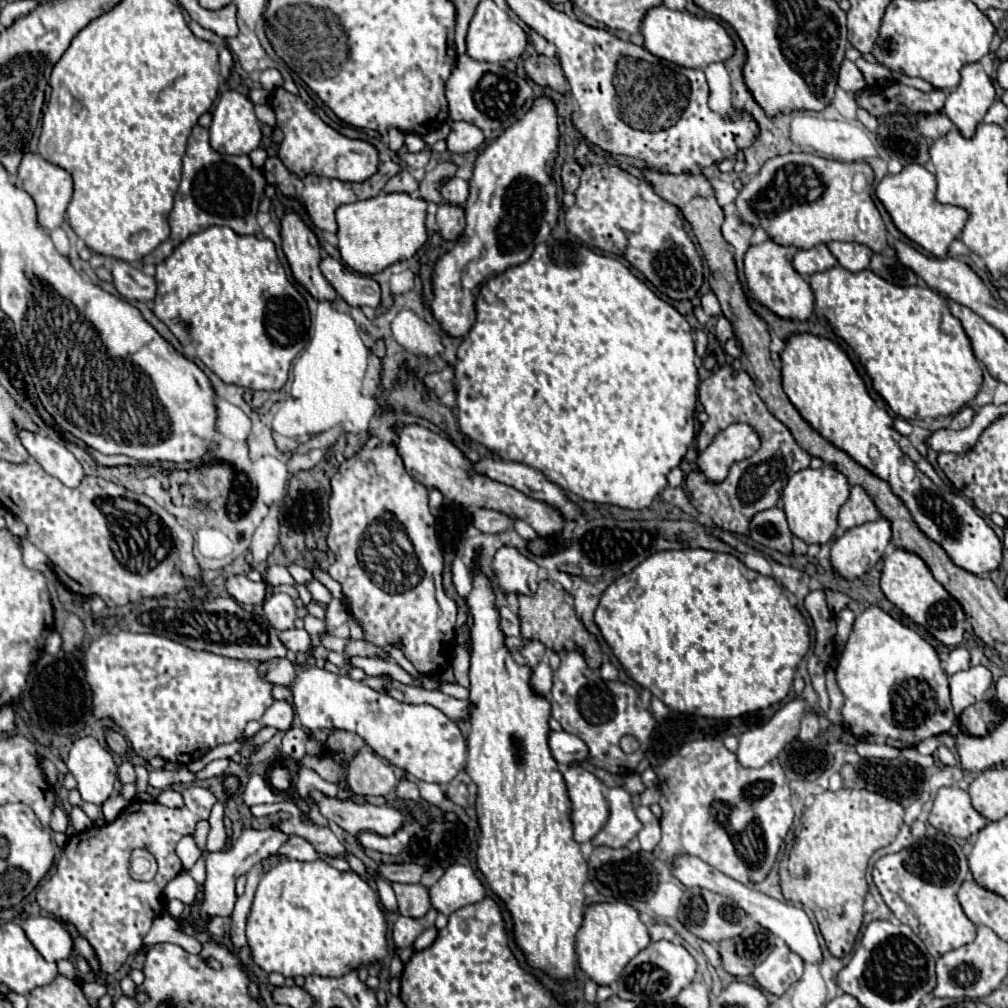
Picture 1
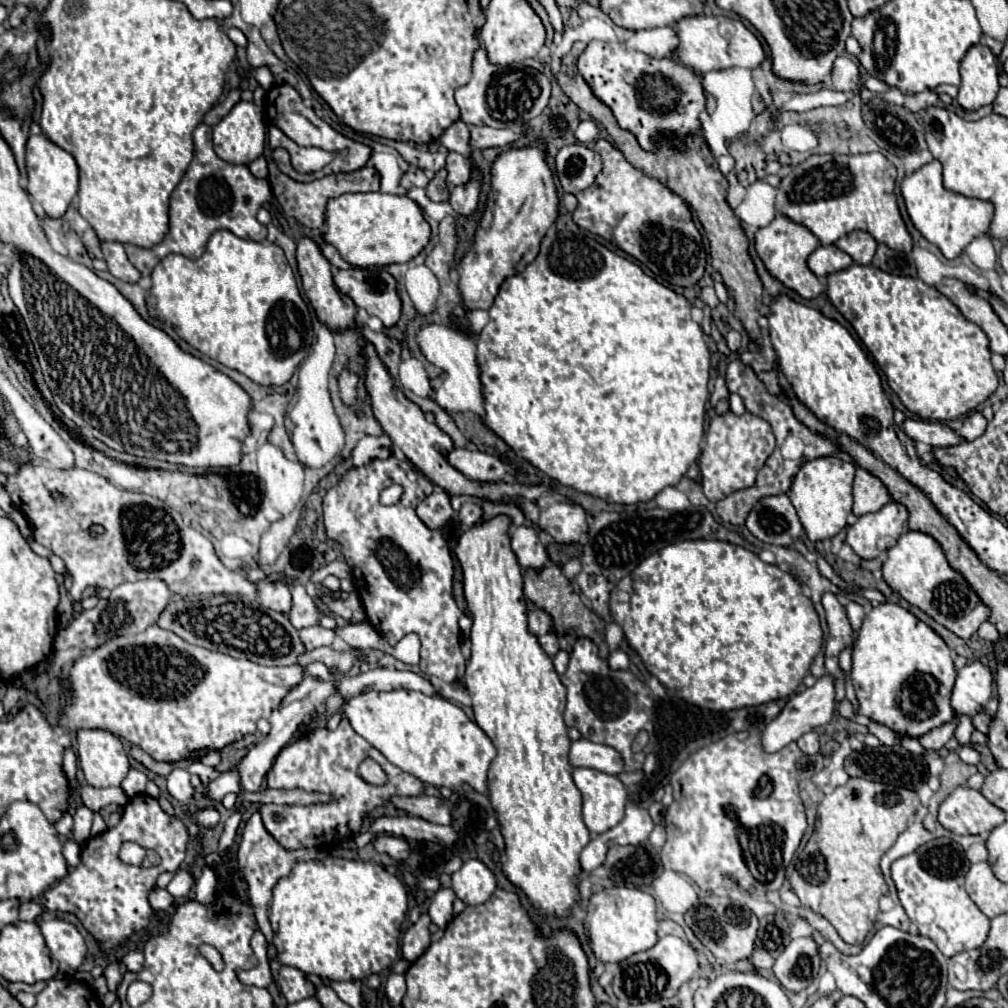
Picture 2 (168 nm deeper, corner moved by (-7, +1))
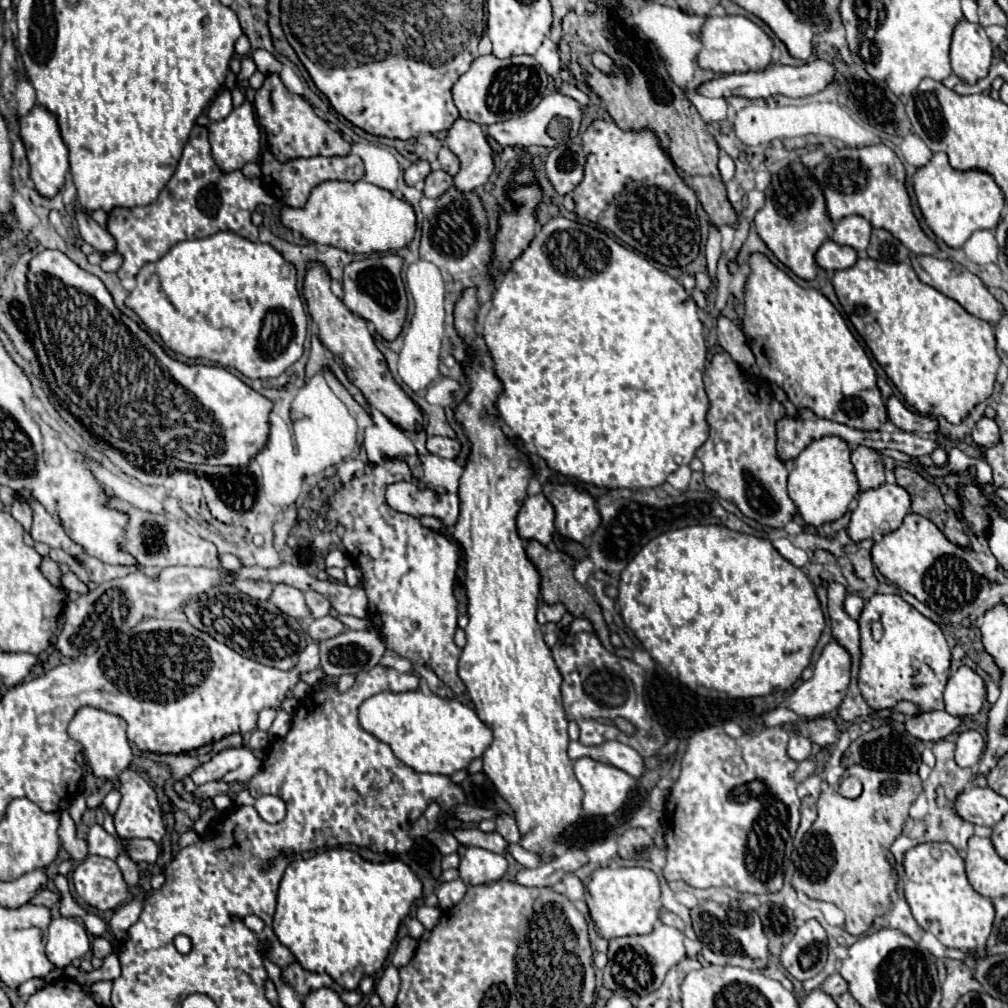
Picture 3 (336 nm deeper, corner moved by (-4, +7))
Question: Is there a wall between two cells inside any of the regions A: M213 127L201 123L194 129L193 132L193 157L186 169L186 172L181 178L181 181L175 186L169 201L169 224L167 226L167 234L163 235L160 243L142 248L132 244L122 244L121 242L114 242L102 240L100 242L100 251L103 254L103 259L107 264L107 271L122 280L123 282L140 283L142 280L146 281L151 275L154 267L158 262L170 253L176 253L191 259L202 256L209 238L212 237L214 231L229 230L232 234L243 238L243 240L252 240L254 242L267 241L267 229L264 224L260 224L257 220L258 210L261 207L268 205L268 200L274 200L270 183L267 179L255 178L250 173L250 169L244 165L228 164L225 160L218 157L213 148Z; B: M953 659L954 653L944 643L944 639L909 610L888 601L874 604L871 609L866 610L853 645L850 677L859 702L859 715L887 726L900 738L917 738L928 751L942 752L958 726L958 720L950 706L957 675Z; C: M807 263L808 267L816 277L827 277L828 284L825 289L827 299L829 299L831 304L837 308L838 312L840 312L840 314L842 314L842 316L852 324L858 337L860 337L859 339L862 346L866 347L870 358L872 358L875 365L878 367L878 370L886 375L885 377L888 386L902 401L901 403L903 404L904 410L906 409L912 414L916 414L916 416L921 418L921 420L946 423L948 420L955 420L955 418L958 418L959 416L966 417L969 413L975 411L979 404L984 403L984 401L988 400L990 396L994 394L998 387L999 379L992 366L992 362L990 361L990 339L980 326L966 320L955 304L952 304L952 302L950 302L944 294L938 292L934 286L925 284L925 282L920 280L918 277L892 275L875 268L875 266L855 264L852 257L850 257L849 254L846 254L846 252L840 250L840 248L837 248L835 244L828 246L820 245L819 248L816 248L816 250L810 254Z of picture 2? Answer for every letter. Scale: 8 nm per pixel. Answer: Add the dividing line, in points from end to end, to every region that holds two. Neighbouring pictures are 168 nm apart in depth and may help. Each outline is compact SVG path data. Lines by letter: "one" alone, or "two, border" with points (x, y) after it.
A: two, border (123, 244), (125, 254), (142, 279)
B: two, border (954, 717), (935, 727), (917, 738)
C: two, border (854, 264), (852, 263), (843, 269), (833, 271), (826, 276)

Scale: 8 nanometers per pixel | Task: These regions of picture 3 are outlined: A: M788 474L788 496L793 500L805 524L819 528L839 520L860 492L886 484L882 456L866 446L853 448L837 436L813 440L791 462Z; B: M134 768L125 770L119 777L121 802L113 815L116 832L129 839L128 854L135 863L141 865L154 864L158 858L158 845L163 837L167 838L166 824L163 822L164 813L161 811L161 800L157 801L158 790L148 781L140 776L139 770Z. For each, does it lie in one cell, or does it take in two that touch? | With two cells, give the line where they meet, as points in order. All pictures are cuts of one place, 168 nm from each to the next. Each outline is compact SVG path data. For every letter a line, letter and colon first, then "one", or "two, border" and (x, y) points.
A: two, border (852, 448), (849, 459), (853, 466), (854, 476), (860, 491)
B: two, border (130, 838), (132, 836), (150, 838), (157, 845)

